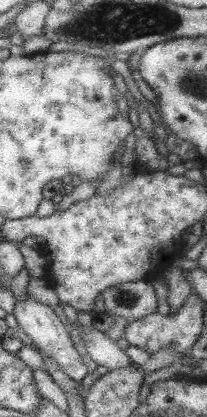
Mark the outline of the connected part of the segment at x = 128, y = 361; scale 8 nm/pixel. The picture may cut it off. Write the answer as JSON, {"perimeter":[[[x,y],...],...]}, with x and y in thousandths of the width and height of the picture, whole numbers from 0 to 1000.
{"perimeter":[[[425,789],[396,803],[401,823],[420,847],[473,873],[522,882],[527,890],[560,890],[594,880],[628,880],[647,871],[638,859],[560,823],[512,806],[507,796],[469,789]]]}

